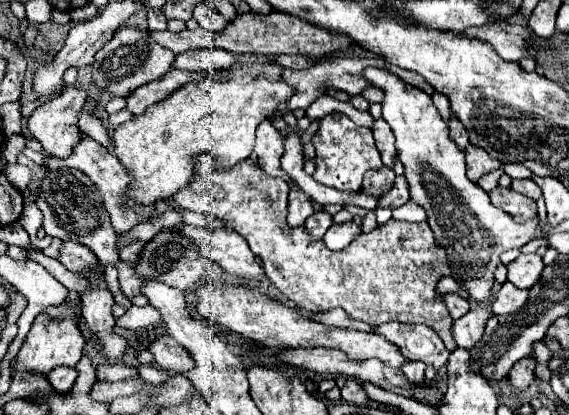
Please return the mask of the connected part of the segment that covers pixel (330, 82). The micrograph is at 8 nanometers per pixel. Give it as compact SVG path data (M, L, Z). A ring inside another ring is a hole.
M337 57L337 59L329 59L329 61L321 61L321 63L317 63L317 65L313 65L311 69L305 69L305 71L295 71L295 69L285 69L283 73L281 73L281 81L285 81L285 83L289 83L291 87L295 87L295 93L293 93L293 97L291 99L287 99L283 105L279 105L279 113L283 113L285 109L289 109L289 111L295 111L295 109L307 109L317 97L321 97L321 95L325 95L325 89L327 87L335 87L337 91L345 91L345 93L349 93L349 95L359 95L359 93L363 93L367 87L371 87L371 83L363 77L363 69L365 67L381 67L381 69L387 69L387 71L391 71L391 73L395 73L395 75L399 75L401 77L401 81L405 81L405 83L411 83L411 85L415 85L415 87L419 87L421 91L425 91L425 93L429 93L429 95L433 95L435 93L435 89L421 77L421 75L417 75L417 73L411 73L411 71L403 71L403 69L399 69L399 67L395 67L395 65L391 65L389 61L385 61L383 57L367 57L367 59L357 59L357 57L351 57L351 59L341 59L341 57Z

